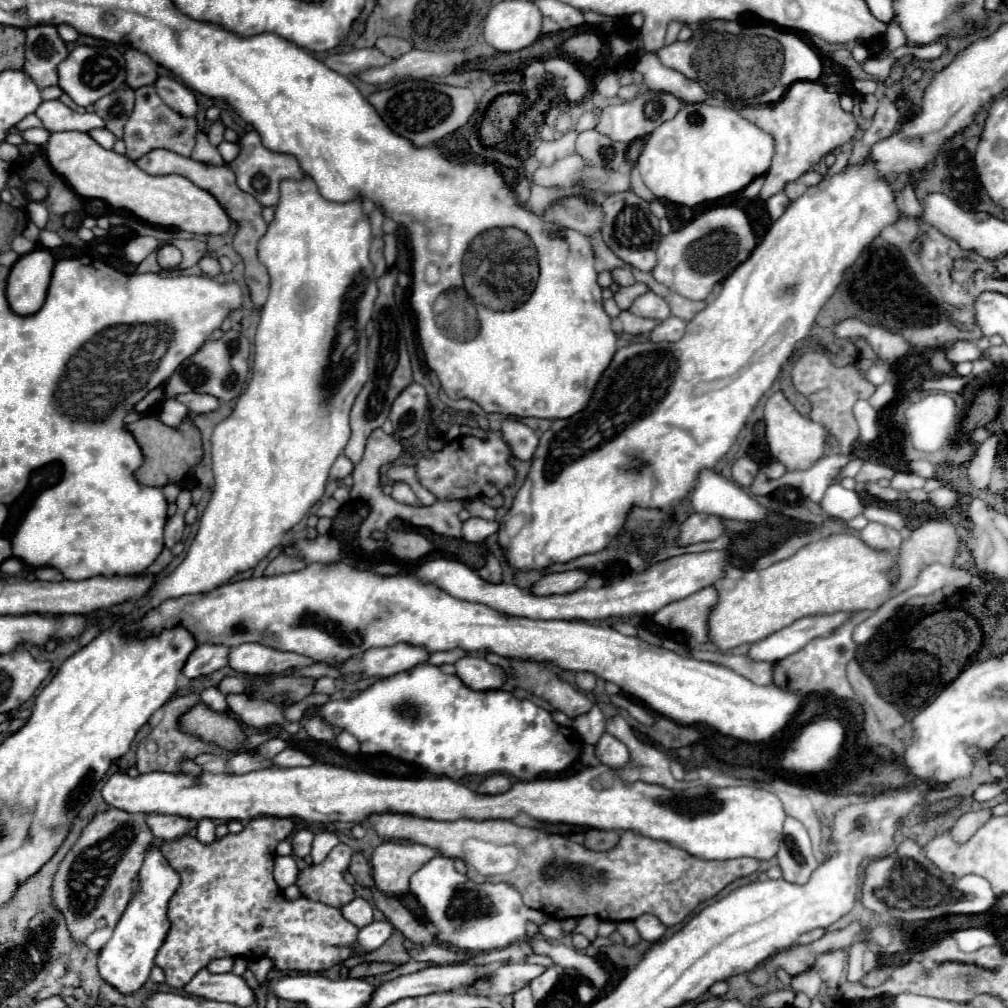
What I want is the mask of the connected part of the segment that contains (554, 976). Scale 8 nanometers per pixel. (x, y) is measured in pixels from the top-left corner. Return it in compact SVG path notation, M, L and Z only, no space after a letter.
M550 966L548 972L544 972L542 976L538 976L538 978L530 984L530 990L532 990L534 1000L540 1002L540 1000L542 1000L542 998L552 990L552 988L554 988L556 982L558 982L558 972L556 972L554 966Z

